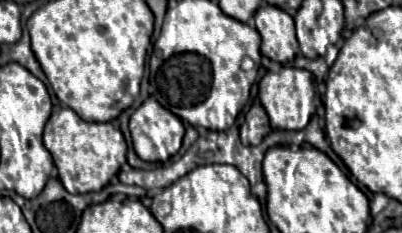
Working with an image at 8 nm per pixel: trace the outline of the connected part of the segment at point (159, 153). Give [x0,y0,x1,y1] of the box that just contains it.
[129,96,185,162]

